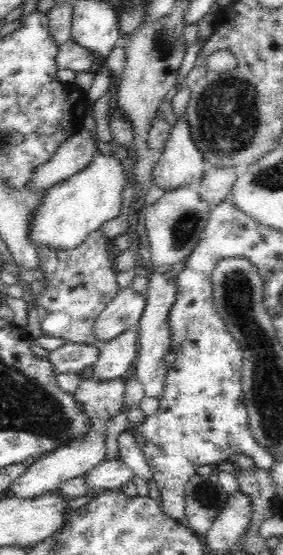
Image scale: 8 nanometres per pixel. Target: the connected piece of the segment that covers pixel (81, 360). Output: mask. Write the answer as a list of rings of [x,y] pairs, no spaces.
[[[66,342],[48,355],[47,359],[53,365],[54,372],[80,373],[92,366],[99,359],[100,349],[93,349],[88,345],[74,345]]]

